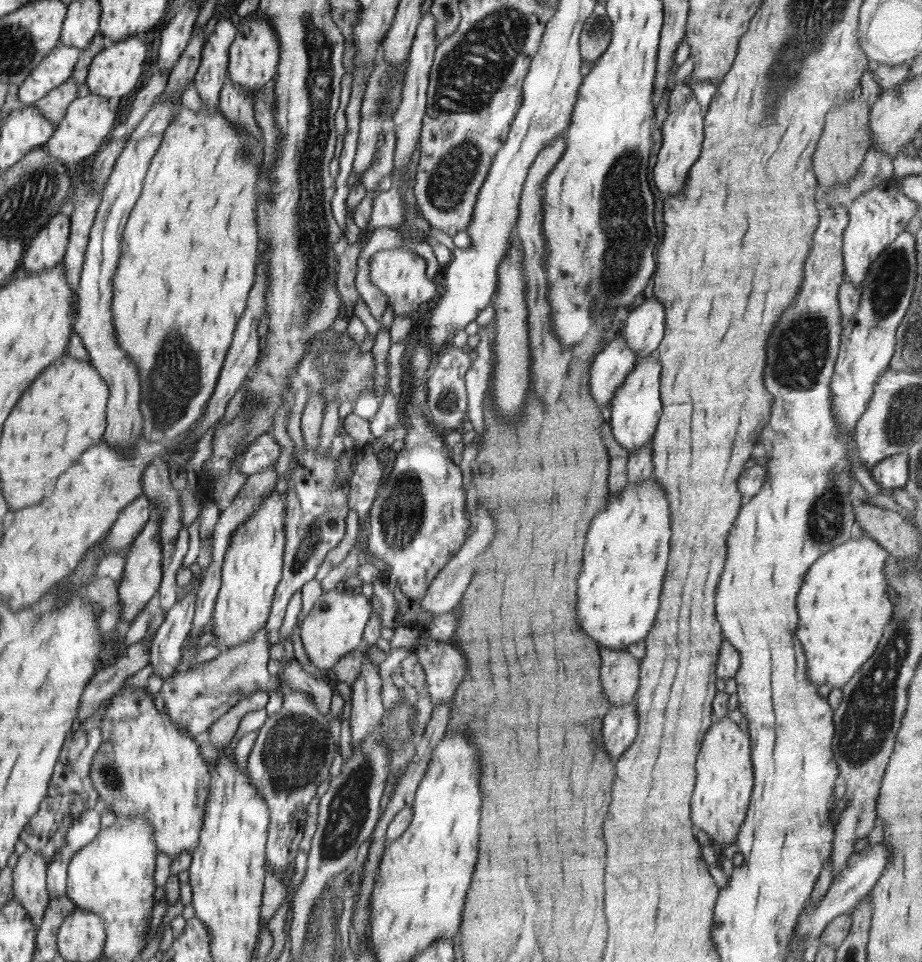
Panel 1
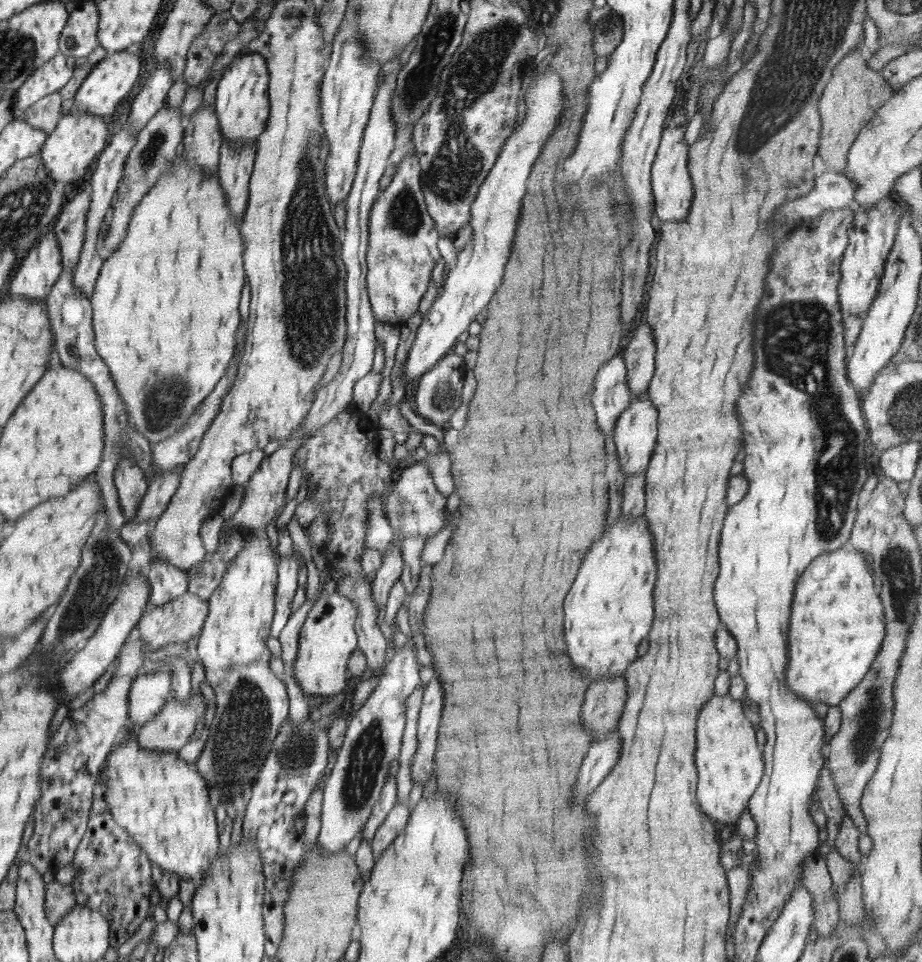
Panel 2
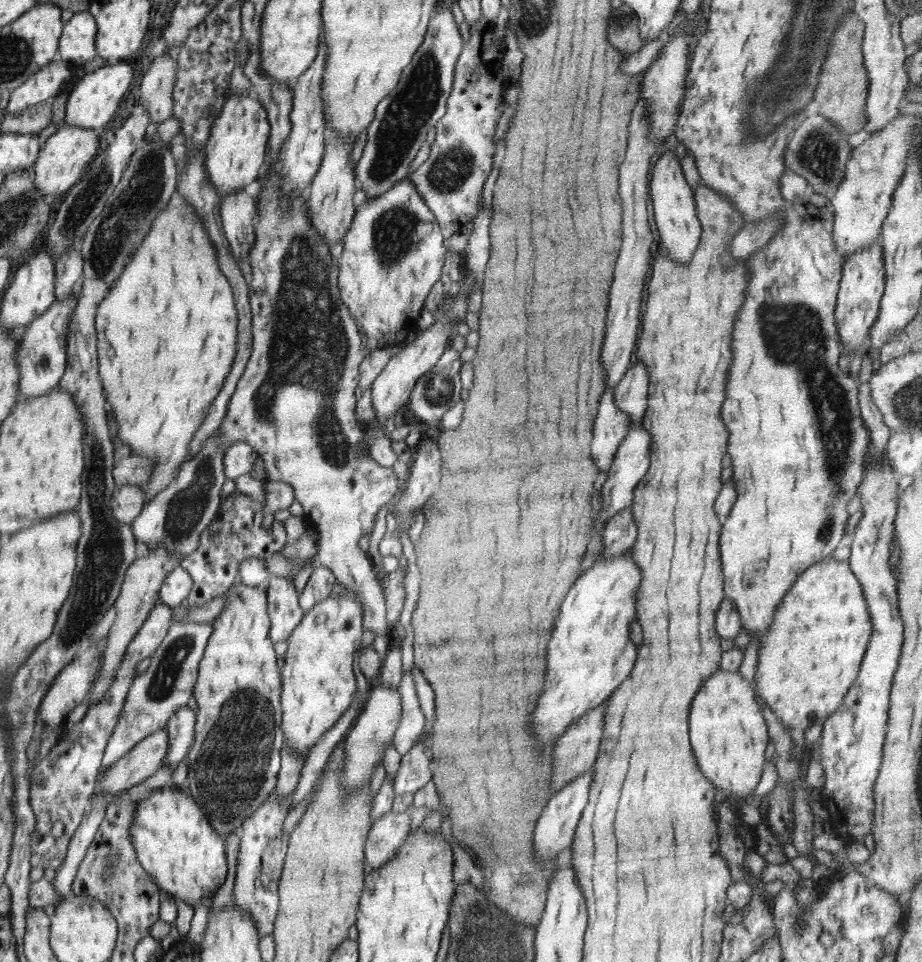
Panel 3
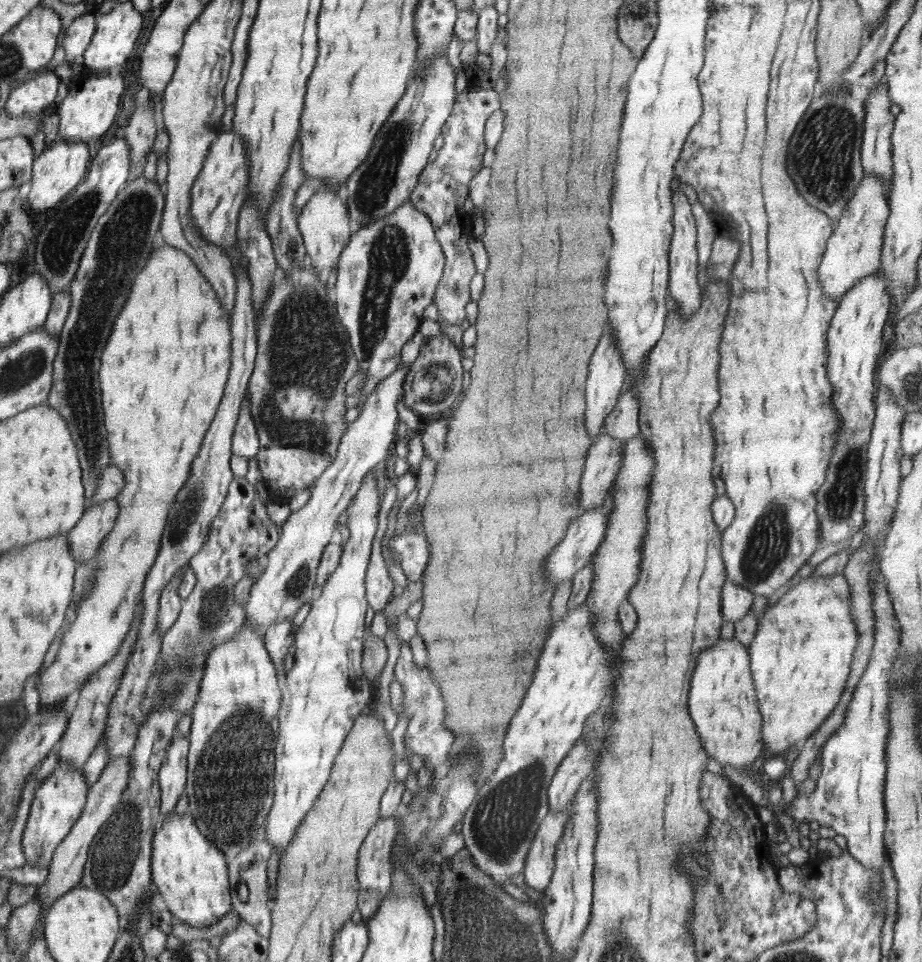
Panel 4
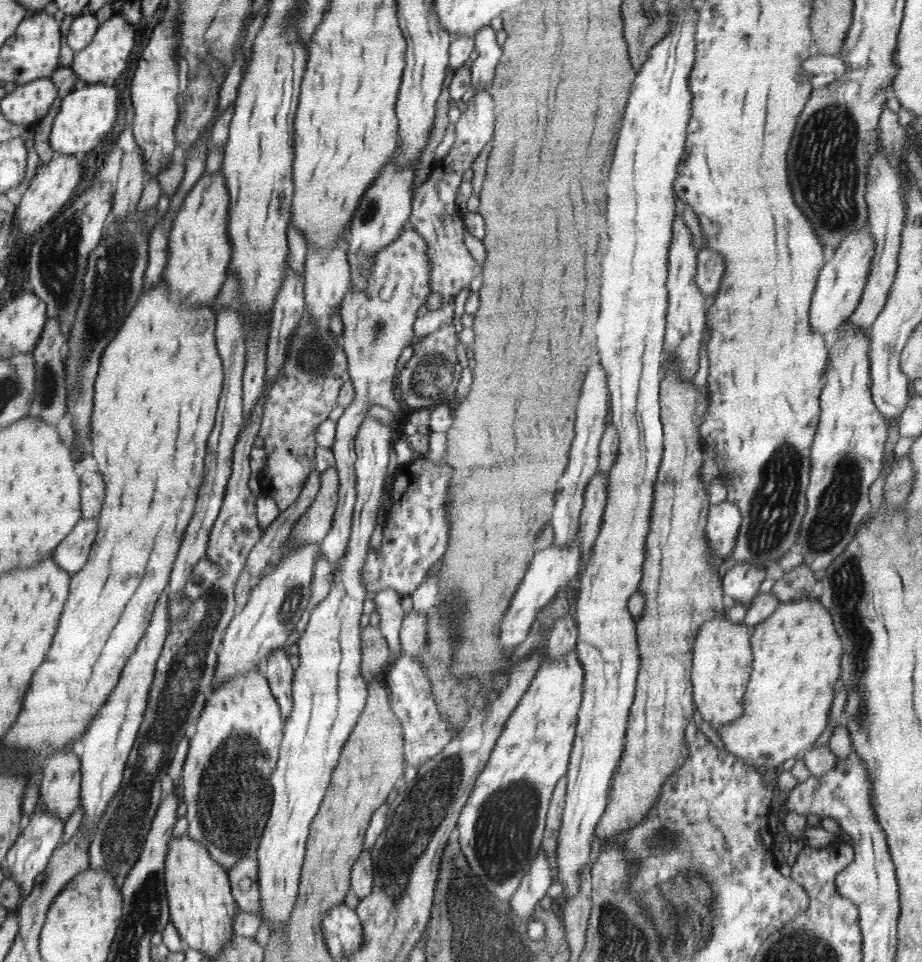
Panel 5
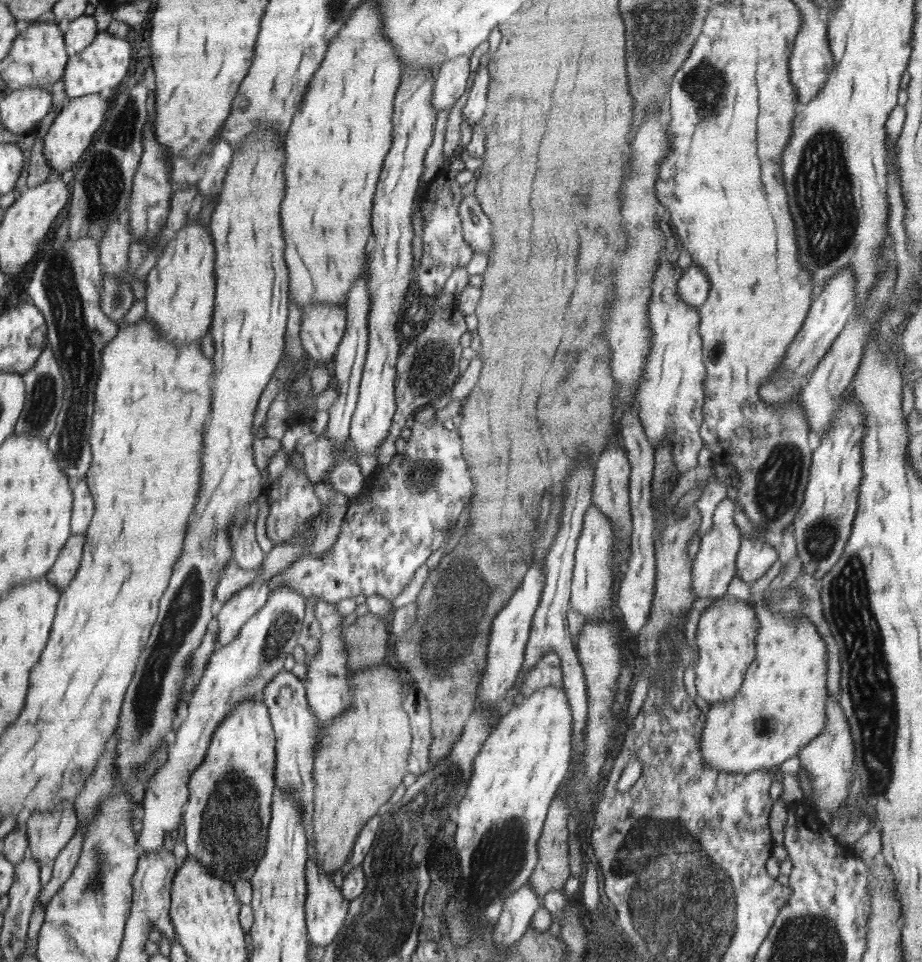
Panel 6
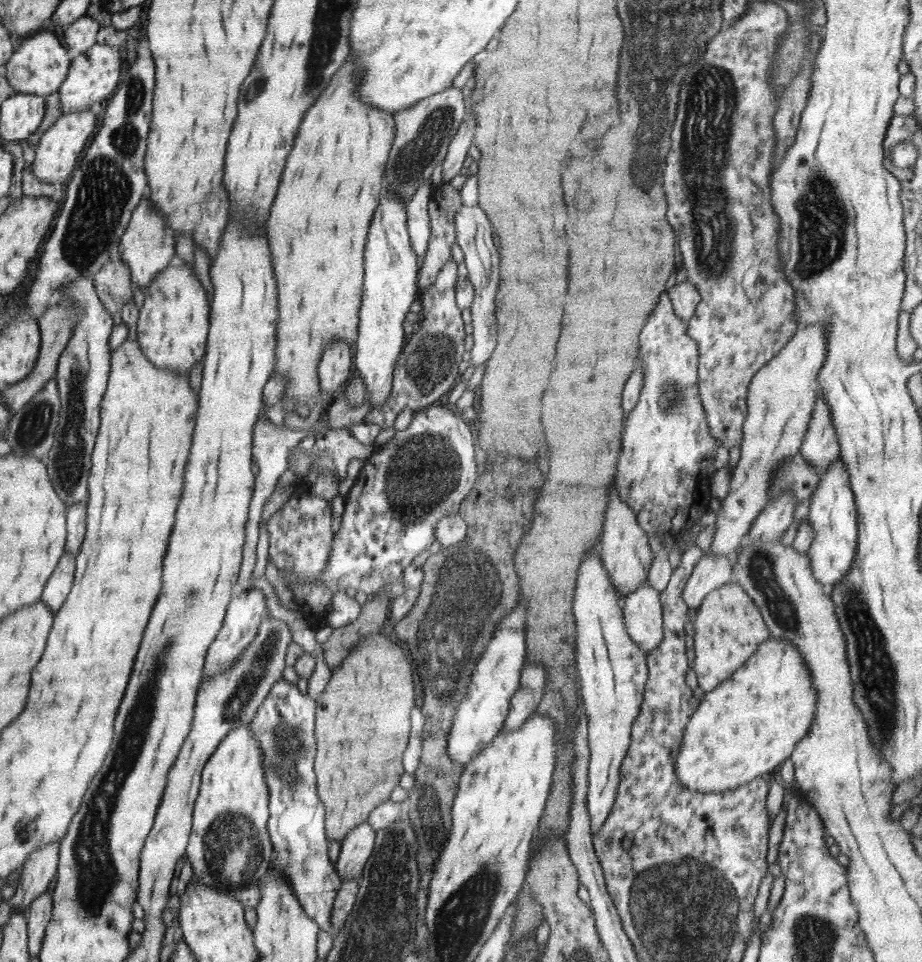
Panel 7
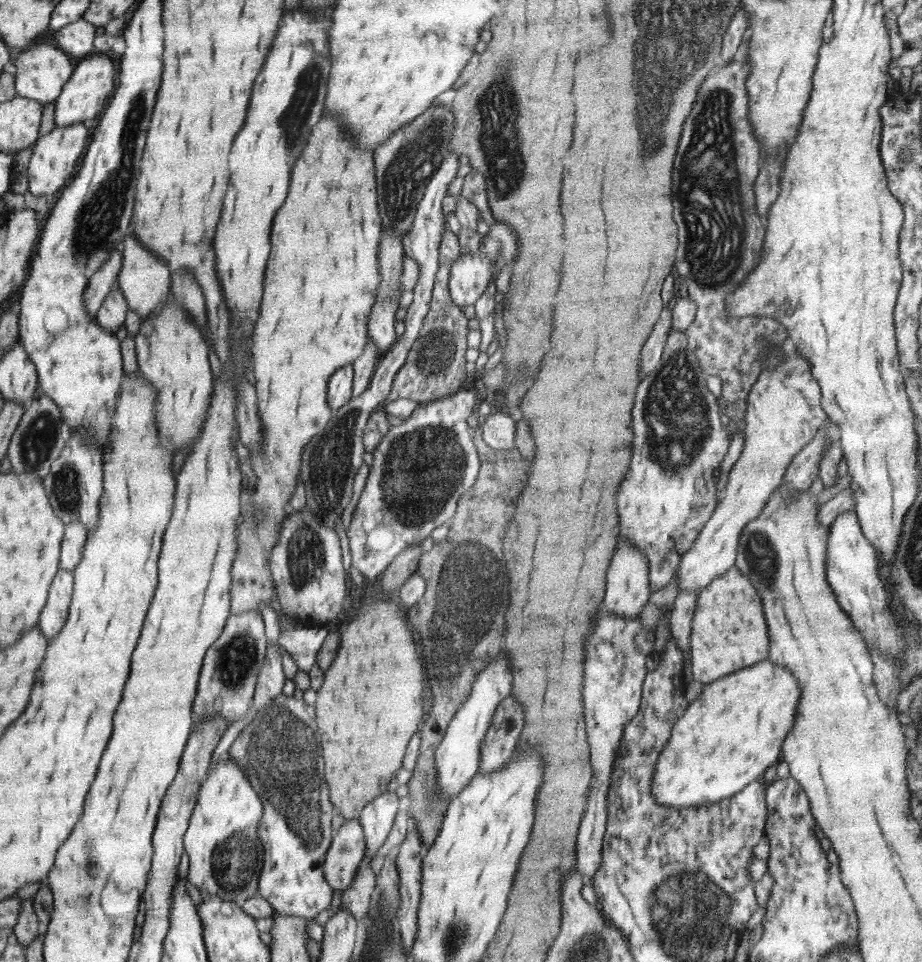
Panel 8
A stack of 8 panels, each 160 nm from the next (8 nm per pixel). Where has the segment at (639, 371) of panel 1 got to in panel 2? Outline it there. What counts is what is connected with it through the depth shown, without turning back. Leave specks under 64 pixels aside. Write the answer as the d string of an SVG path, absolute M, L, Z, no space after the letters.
M643 392L641 395L632 396L631 404L616 421L612 437L617 448L618 462L627 478L636 473L644 473L650 463L657 441L658 415L649 394Z

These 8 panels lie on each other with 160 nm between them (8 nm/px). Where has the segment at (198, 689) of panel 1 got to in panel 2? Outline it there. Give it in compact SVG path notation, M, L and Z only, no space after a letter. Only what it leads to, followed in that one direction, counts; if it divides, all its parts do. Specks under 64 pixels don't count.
M191 692L190 700L178 702L170 697L154 720L148 720L137 733L139 744L149 751L178 751L190 741L196 723L206 716L206 696Z

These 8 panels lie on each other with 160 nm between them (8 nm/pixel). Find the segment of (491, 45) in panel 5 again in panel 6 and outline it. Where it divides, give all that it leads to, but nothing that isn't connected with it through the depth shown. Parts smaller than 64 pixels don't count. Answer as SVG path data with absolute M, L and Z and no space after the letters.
M475 65L475 76L468 94L468 100L462 109L464 118L467 118L473 129L475 124L482 120L487 107L487 91L490 72L486 65Z

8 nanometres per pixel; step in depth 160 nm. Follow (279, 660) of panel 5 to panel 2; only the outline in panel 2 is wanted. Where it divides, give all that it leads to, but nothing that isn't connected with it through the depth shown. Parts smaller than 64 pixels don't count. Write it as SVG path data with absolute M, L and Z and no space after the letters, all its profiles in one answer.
M298 557L279 558L277 566L278 580L275 590L275 613L271 624L270 635L277 638L286 626L291 616L292 600L298 588L298 574L300 574L300 561Z

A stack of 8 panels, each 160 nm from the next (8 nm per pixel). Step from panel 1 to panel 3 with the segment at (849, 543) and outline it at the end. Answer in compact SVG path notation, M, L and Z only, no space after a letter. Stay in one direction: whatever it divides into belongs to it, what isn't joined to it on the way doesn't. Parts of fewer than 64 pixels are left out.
M828 556L815 562L794 581L778 605L772 624L762 640L755 674L758 696L776 712L778 720L789 731L796 728L804 731L815 722L824 723L844 701L858 677L872 631L873 622L863 586L848 561L838 561Z

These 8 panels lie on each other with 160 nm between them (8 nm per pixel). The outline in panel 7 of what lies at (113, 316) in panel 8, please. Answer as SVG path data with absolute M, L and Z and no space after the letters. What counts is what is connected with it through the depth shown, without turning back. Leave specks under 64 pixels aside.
M120 258L112 259L95 274L95 289L110 315L120 312L132 300L132 277L128 265Z

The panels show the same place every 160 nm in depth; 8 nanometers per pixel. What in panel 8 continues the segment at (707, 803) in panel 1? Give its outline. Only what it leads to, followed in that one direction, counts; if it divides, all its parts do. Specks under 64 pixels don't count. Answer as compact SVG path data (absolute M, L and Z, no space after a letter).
M736 565L697 594L689 646L694 681L704 685L769 658L770 641L760 595Z

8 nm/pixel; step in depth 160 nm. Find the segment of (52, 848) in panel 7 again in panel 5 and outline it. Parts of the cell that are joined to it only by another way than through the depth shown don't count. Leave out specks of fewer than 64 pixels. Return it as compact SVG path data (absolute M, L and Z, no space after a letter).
M73 747L46 759L42 766L44 777L39 785L37 808L52 813L64 824L80 802L83 774L80 757Z

